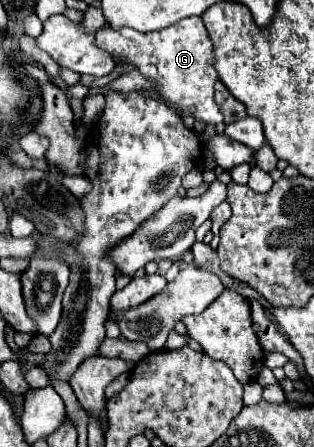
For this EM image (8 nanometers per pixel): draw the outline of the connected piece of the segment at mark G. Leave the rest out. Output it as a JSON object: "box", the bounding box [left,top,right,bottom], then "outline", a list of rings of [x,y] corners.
{"box":[96,16,222,124],"outline":[[[200,16],[184,18],[164,30],[138,32],[132,28],[102,28],[96,32],[96,44],[114,58],[122,58],[134,64],[144,78],[154,84],[158,100],[172,104],[180,110],[180,116],[194,116],[206,124],[220,124],[222,112],[214,102],[214,84],[218,74],[212,66],[212,42]]]}

